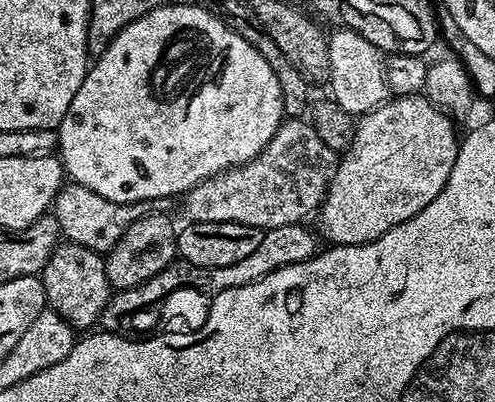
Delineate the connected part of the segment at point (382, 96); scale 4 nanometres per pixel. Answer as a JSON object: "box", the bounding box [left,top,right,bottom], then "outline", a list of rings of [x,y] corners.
{"box":[328,28,391,116],"outline":[[[349,28],[342,30],[330,30],[328,37],[330,47],[328,48],[328,60],[330,61],[329,92],[336,104],[344,112],[361,116],[375,110],[381,102],[391,97],[390,89],[386,83],[386,63],[383,51],[377,50],[372,43],[364,40],[360,32]]]}

